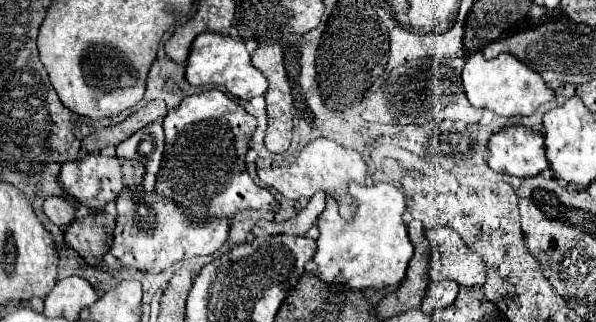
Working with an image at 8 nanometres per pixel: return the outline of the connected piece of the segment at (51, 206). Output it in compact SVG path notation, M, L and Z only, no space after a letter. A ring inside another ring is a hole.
M47 198L43 202L43 214L59 228L65 228L73 222L73 214L75 214L75 206L71 200L65 200L65 198Z

